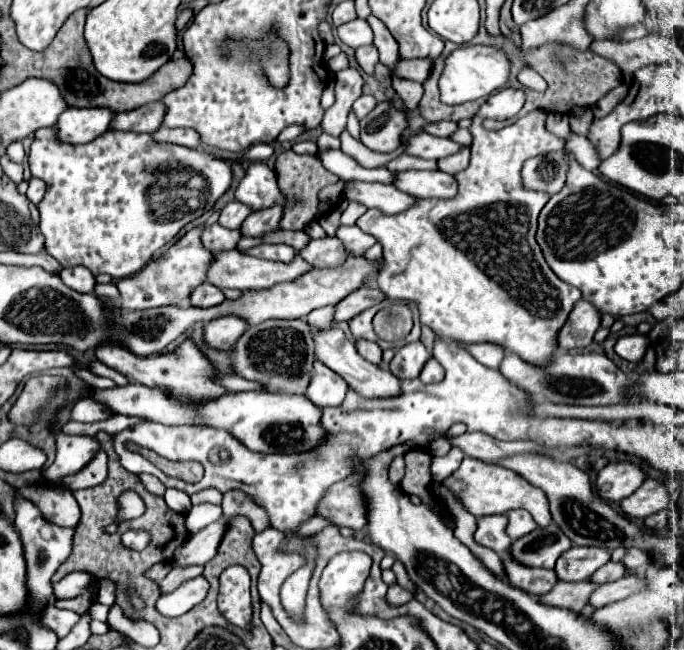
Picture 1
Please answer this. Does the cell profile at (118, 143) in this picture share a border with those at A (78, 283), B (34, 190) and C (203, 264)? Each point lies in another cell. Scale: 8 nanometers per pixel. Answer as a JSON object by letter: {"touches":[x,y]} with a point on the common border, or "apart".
{"A":{"touches":[82,265]},"B":{"touches":[45,187]},"C":{"touches":[138,270]}}

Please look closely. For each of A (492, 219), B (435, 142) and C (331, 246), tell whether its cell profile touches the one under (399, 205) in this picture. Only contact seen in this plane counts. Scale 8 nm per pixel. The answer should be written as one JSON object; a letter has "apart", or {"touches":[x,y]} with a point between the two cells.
{"A":{"touches":[395,213]},"B":"apart","C":"apart"}

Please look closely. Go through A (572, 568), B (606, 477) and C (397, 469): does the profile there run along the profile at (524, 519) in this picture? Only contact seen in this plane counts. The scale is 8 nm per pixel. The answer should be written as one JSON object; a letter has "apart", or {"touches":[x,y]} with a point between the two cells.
{"A":"apart","B":"apart","C":"apart"}

